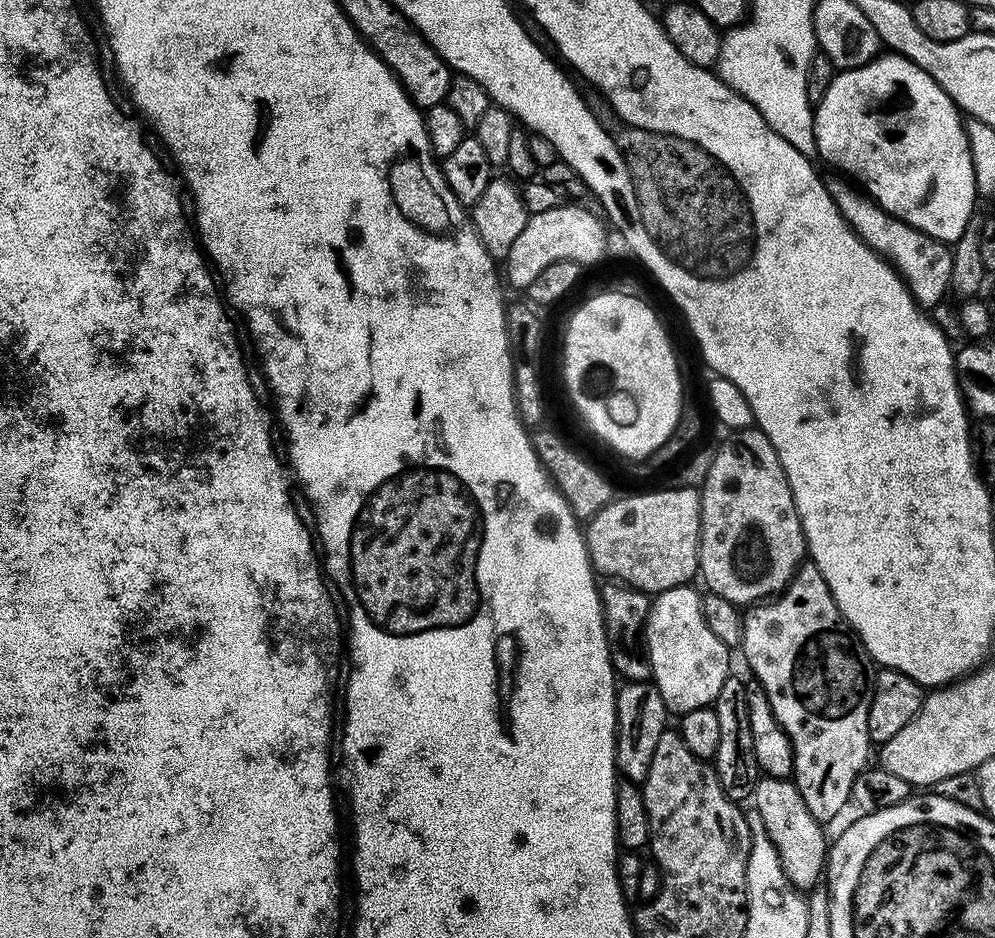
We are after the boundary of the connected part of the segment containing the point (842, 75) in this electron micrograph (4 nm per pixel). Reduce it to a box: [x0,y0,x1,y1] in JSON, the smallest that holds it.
[812,54,978,246]

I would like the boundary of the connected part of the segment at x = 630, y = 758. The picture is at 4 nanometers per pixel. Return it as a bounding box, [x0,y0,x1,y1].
[616,680,668,782]

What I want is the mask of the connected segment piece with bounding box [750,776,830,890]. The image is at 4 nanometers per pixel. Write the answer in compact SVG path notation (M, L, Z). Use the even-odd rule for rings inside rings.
M764 776L755 781L750 800L756 803L753 804L754 811L762 814L762 826L778 854L789 885L796 890L809 890L821 883L826 872L830 840L824 837L825 825L819 824L810 810L806 810L806 802L802 802L795 783L791 779L775 780L773 776Z

